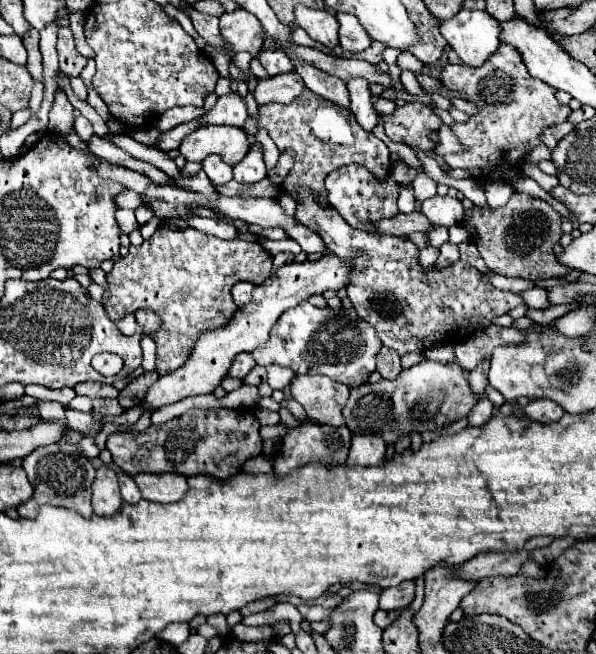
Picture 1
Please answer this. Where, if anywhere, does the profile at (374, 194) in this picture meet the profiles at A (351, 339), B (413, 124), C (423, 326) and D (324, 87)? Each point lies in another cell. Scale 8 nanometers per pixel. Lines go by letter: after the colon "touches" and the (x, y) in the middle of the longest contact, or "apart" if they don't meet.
A: apart
B: apart
C: touches (347, 221)
D: apart

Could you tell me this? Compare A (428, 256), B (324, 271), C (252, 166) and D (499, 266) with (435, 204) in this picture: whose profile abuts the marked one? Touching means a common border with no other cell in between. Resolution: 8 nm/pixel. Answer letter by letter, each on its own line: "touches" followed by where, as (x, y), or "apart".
A: apart
B: apart
C: apart
D: touches (462, 217)

